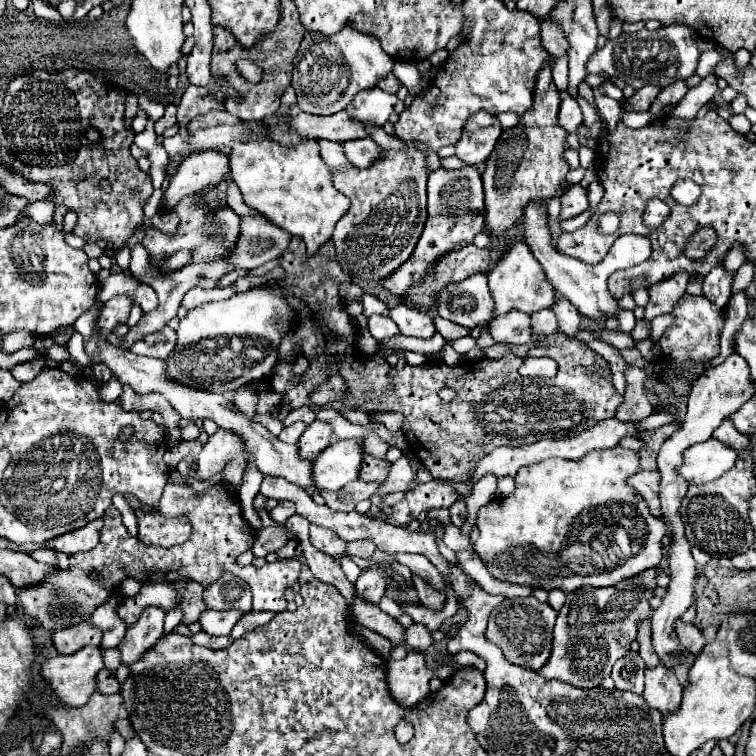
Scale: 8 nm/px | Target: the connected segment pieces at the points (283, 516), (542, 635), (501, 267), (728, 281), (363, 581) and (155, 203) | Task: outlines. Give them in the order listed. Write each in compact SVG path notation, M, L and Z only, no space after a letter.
M278 502L278 506L270 510L270 518L278 524L284 524L294 512L296 512L296 508L292 502Z
M534 596L528 598L516 598L516 600L504 600L500 602L488 620L486 638L502 648L504 656L522 668L540 670L552 650L552 626L556 620L556 612L550 604L538 602Z
M514 236L506 238L504 254L496 262L496 266L488 272L488 286L490 286L490 292L492 292L494 304L496 304L494 306L494 314L496 316L506 314L512 308L528 312L528 314L534 314L538 310L550 308L554 304L554 298L556 298L554 288L546 280L544 270L538 264L538 260L532 256L532 250L528 248L528 244L518 240L518 238L514 238Z
M720 262L720 266L712 268L712 272L704 276L704 296L712 300L720 310L724 310L724 306L732 298L732 282L734 272L728 272Z
M374 566L370 570L364 570L354 582L356 596L360 596L362 600L368 600L368 604L380 604L380 598L386 592L386 578L388 574L384 572L384 568Z
M157 189L152 193L152 196L146 201L144 205L144 215L146 217L153 217L158 213L159 203L162 199L163 192Z

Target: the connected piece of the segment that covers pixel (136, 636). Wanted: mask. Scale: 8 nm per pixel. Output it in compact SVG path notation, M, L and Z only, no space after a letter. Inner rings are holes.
M146 608L140 620L128 626L124 640L118 644L120 650L120 664L132 666L148 648L152 648L162 638L162 624L164 624L164 610L162 608Z

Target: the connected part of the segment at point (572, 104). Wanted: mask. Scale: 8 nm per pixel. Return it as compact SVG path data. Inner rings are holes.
M564 94L562 96L562 104L560 104L560 112L558 112L558 122L566 132L576 132L578 126L582 124L582 110L576 102L576 98Z

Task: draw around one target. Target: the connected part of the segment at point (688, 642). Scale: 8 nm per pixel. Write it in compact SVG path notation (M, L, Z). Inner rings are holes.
M676 620L676 622L674 622L674 630L676 630L676 634L678 634L680 644L682 644L684 648L690 648L690 652L692 652L694 656L698 656L700 650L704 648L704 644L706 644L702 632L700 632L694 624L686 624L686 622L682 622L682 620Z

